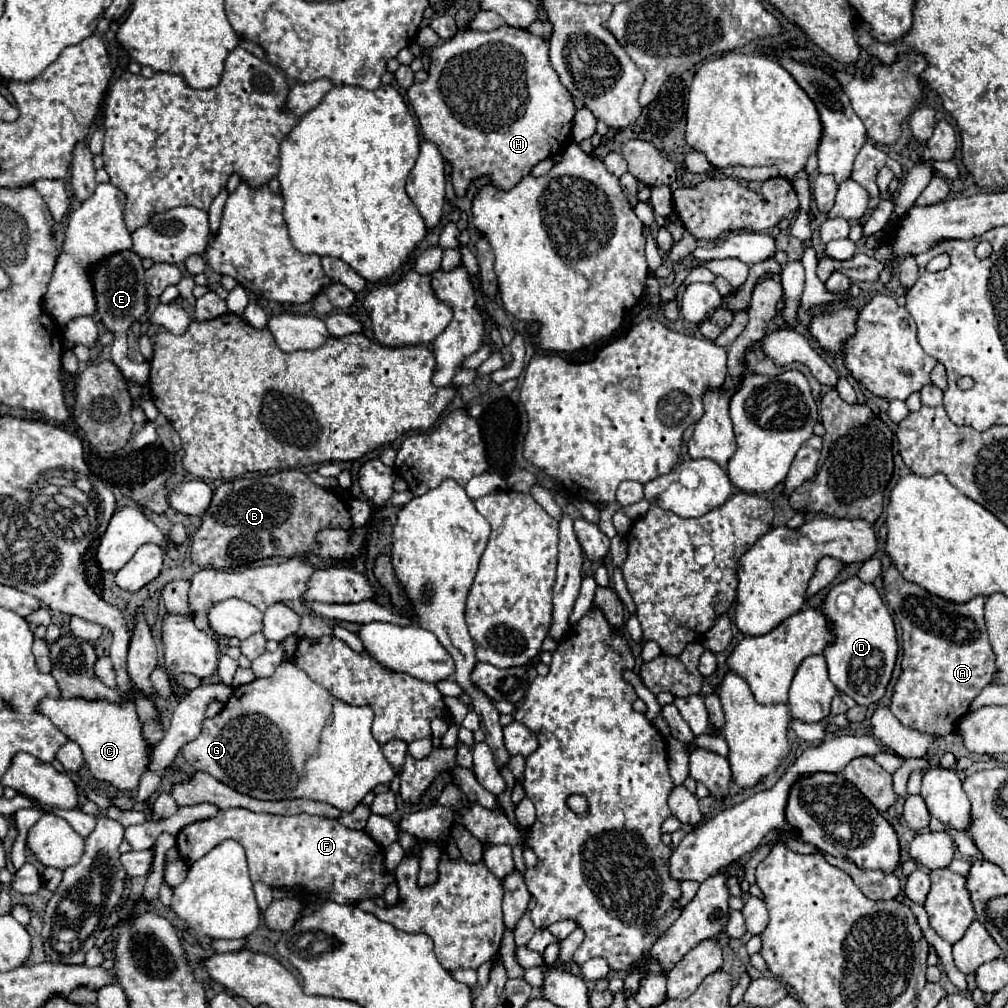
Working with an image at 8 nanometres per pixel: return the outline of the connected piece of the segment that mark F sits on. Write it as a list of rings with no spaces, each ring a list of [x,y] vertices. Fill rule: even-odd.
[[[246,808],[220,810],[214,818],[186,826],[176,838],[176,848],[190,866],[228,838],[244,846],[254,882],[262,880],[274,888],[298,888],[310,894],[310,898],[326,892],[334,902],[358,904],[364,898],[382,896],[394,880],[392,874],[384,874],[384,850],[366,832],[348,830],[338,820],[310,814],[274,816],[256,814]]]

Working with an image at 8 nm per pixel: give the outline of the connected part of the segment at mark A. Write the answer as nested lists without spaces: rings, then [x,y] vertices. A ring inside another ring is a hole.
[[[890,566],[884,572],[884,596],[902,626],[902,648],[904,648],[902,674],[894,686],[890,710],[904,726],[924,734],[934,734],[944,738],[956,730],[962,716],[968,714],[972,700],[982,692],[984,686],[994,682],[994,674],[998,672],[994,664],[996,654],[992,652],[988,632],[986,632],[986,622],[984,622],[986,598],[974,596],[964,604],[942,600],[940,596],[928,594],[918,584],[904,580],[894,566]]]

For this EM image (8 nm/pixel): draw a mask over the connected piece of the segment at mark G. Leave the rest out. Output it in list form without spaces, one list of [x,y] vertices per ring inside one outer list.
[[[282,662],[272,676],[256,678],[246,686],[234,688],[222,712],[204,720],[202,734],[184,746],[182,756],[198,772],[206,772],[240,794],[258,800],[310,798],[342,812],[352,812],[374,786],[388,784],[396,776],[370,732],[372,720],[374,712],[370,706],[350,706],[312,682],[292,662]]]

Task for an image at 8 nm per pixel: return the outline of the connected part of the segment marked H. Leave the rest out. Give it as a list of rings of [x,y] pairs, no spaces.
[[[500,26],[498,30],[492,30],[492,32],[480,32],[480,30],[464,30],[464,32],[458,32],[454,38],[434,46],[430,50],[430,68],[428,68],[428,80],[420,82],[420,84],[414,84],[408,88],[408,100],[414,108],[414,114],[418,116],[418,122],[420,122],[420,128],[422,128],[422,136],[424,140],[428,142],[434,142],[444,160],[450,164],[450,178],[452,178],[452,186],[454,186],[454,192],[458,198],[466,196],[470,184],[480,178],[480,176],[488,176],[490,178],[490,184],[494,188],[500,188],[500,190],[510,190],[514,188],[524,176],[528,176],[532,172],[532,168],[546,160],[546,158],[552,158],[556,154],[562,152],[562,148],[568,148],[572,144],[572,122],[574,122],[574,114],[576,114],[576,106],[574,106],[574,100],[570,96],[570,92],[560,84],[558,80],[558,74],[552,70],[550,62],[548,62],[548,42],[540,36],[534,36],[532,32],[528,30],[522,30],[522,28],[512,28],[512,26]]]

